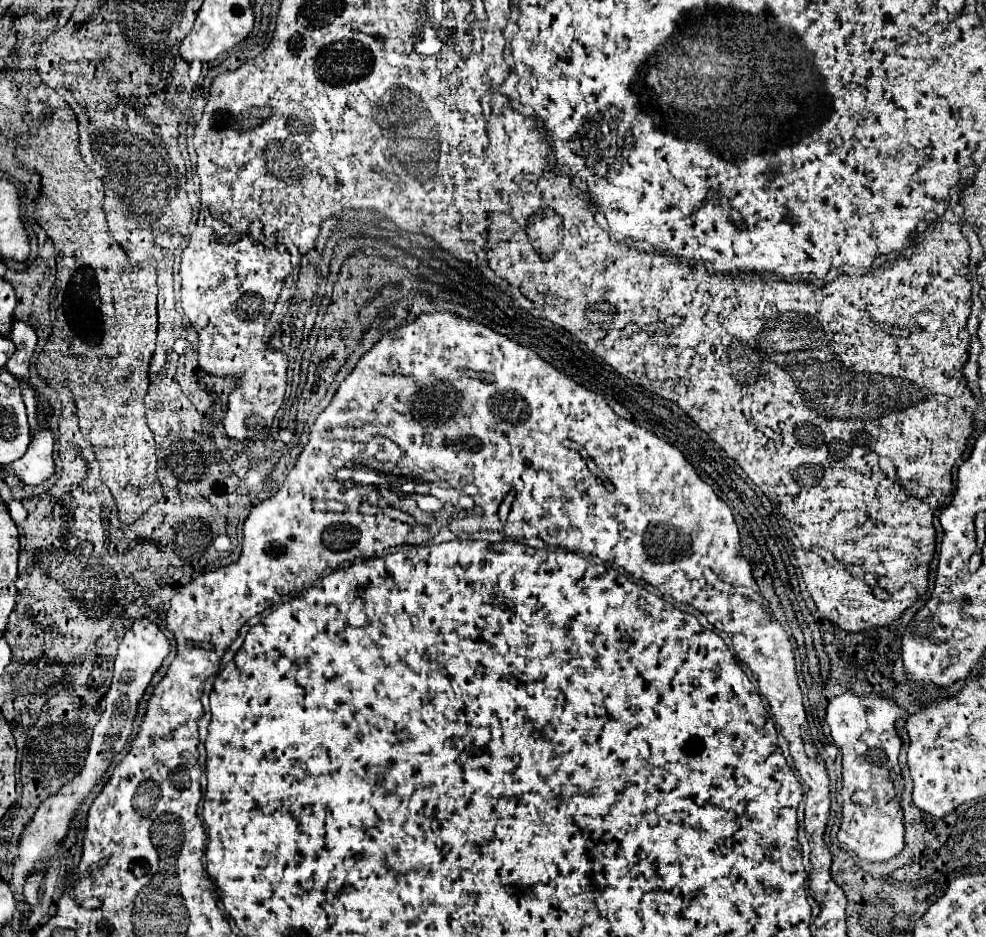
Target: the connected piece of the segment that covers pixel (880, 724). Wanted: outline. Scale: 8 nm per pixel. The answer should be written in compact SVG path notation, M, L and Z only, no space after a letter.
M844 692L830 700L826 708L826 724L832 730L832 738L842 750L842 824L838 830L838 842L852 850L858 858L866 862L886 862L894 856L898 856L904 850L904 824L902 824L902 808L898 798L898 788L892 780L892 770L900 772L898 768L898 752L902 748L902 740L896 732L894 722L908 714L908 718L915 712L906 712L904 706L896 704L894 698L884 694L864 694L856 696L854 692Z

